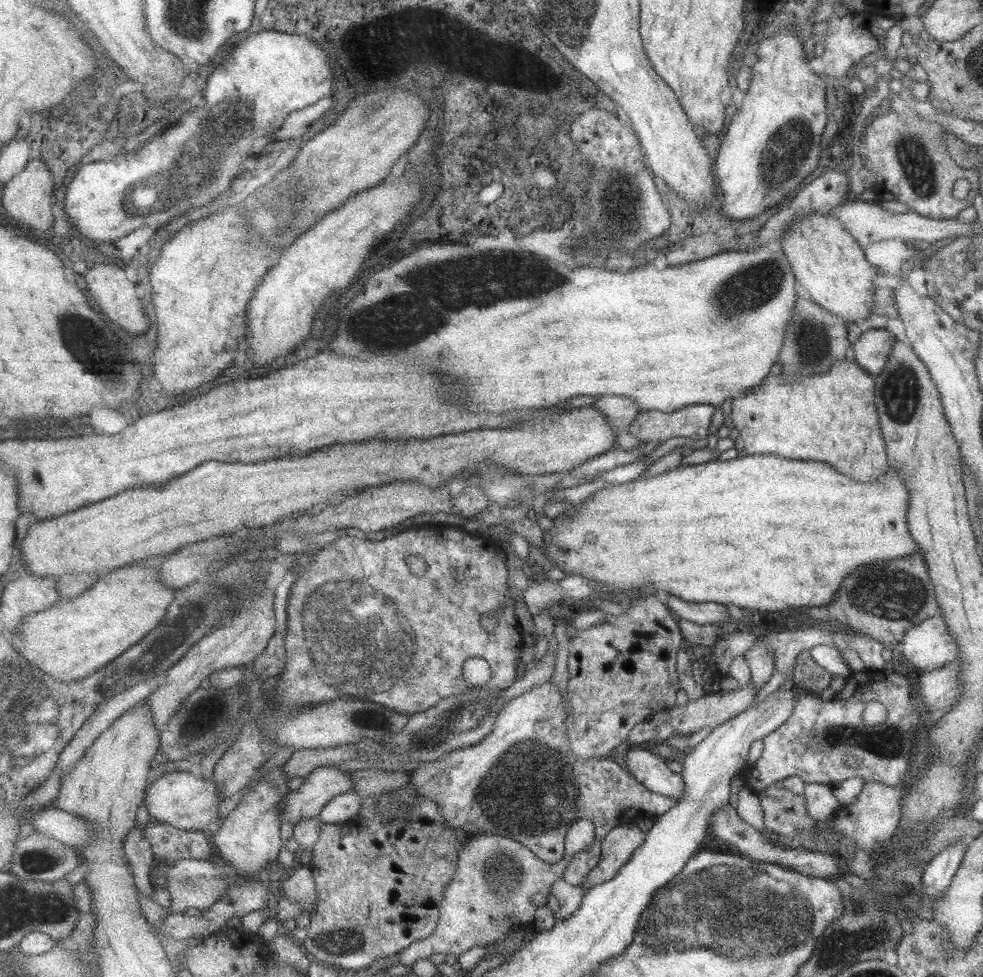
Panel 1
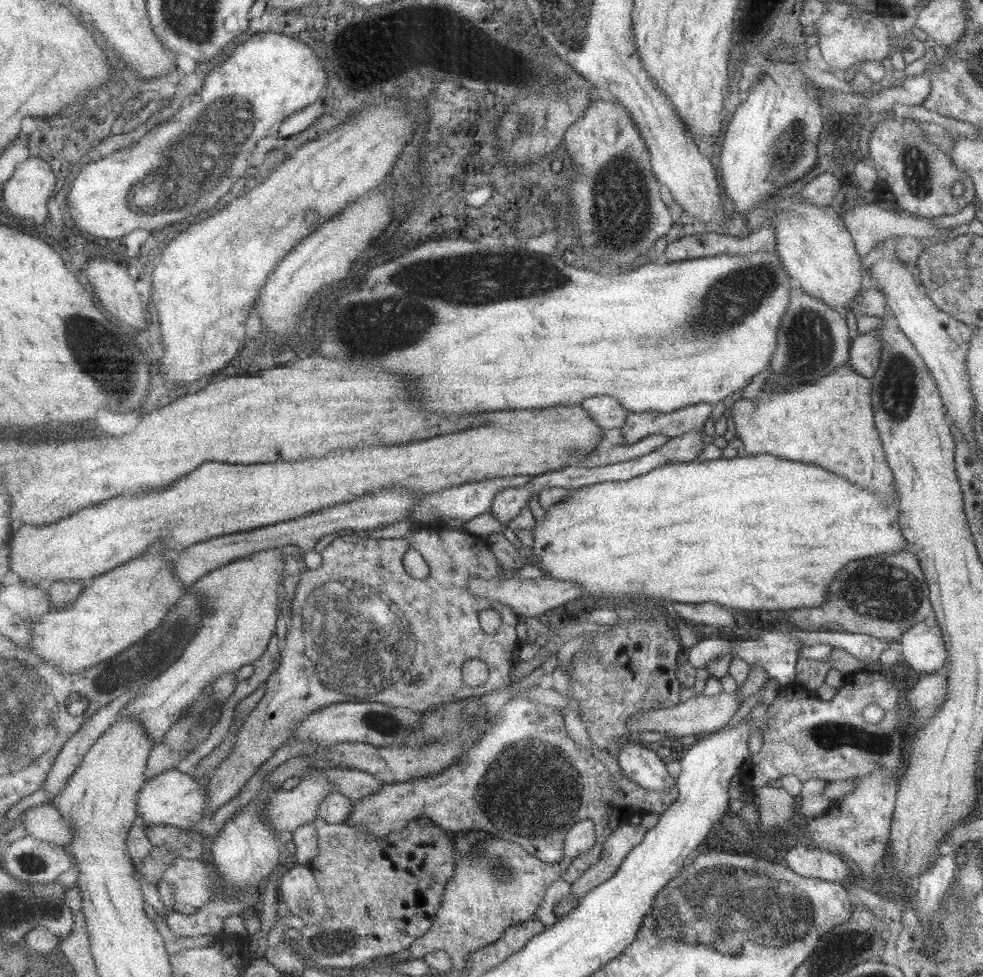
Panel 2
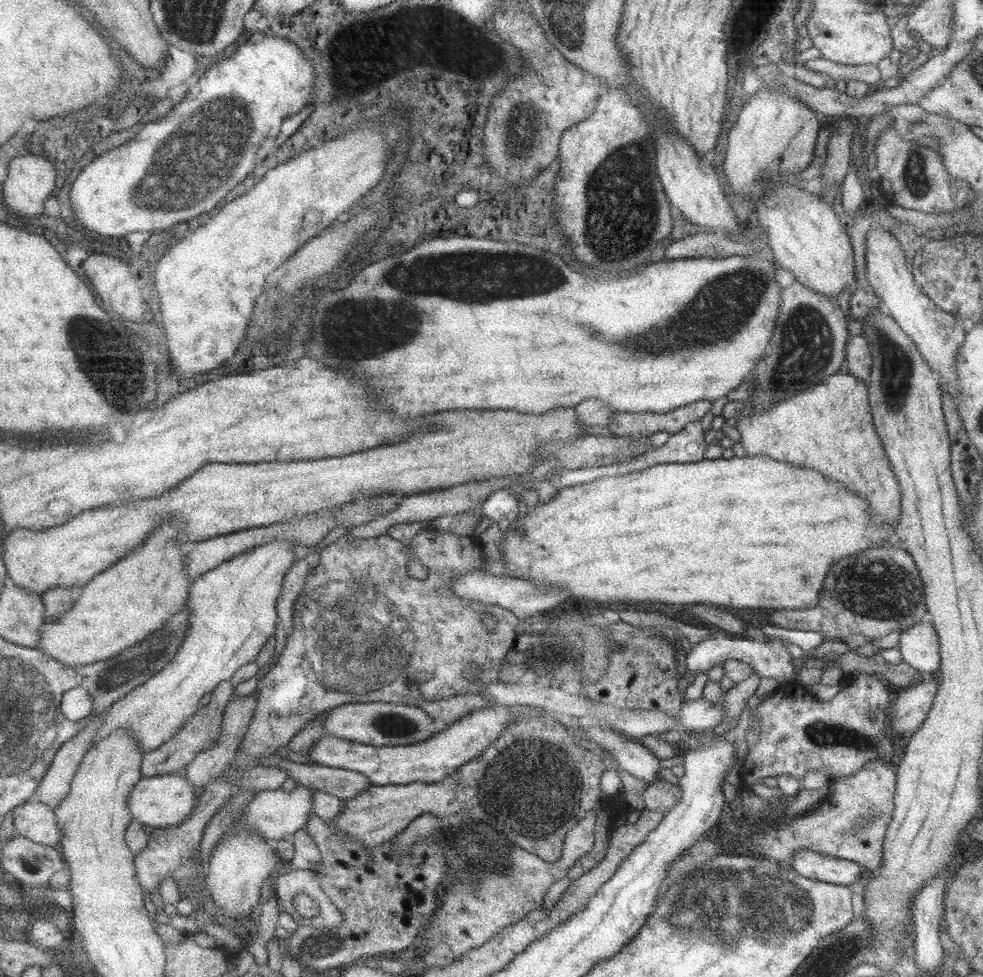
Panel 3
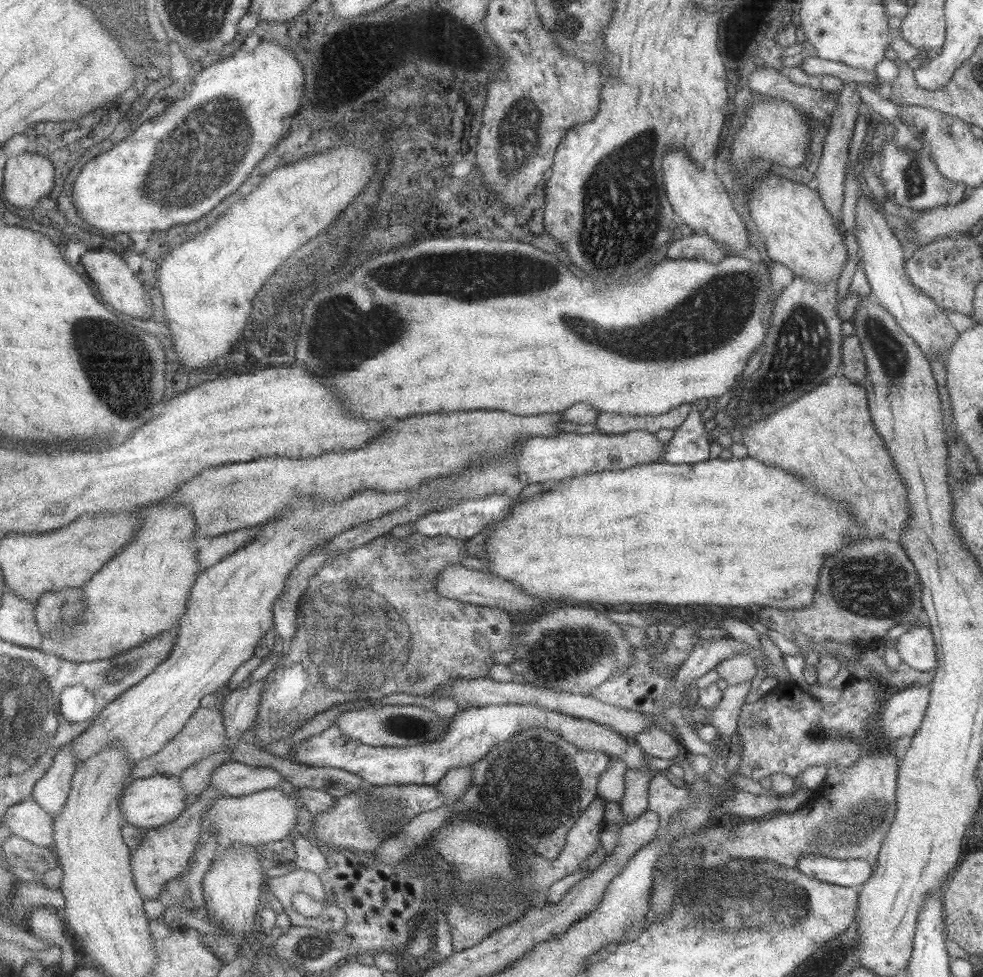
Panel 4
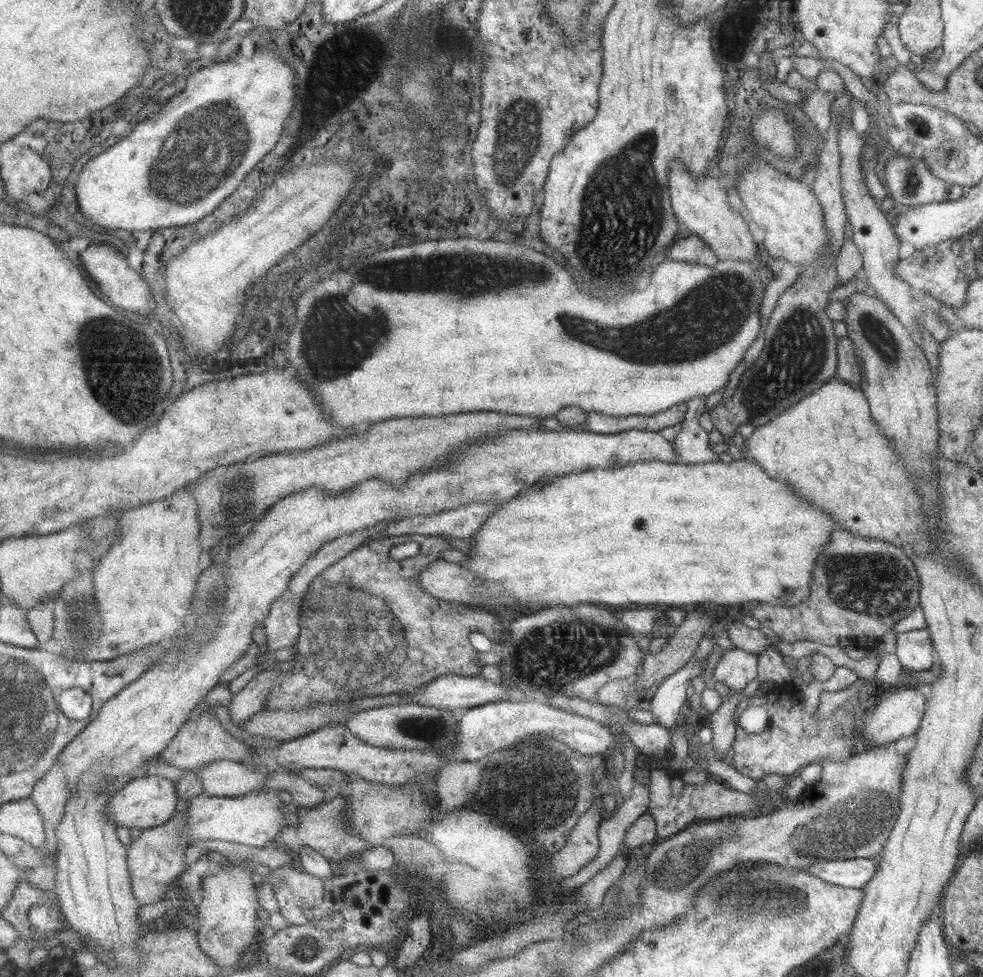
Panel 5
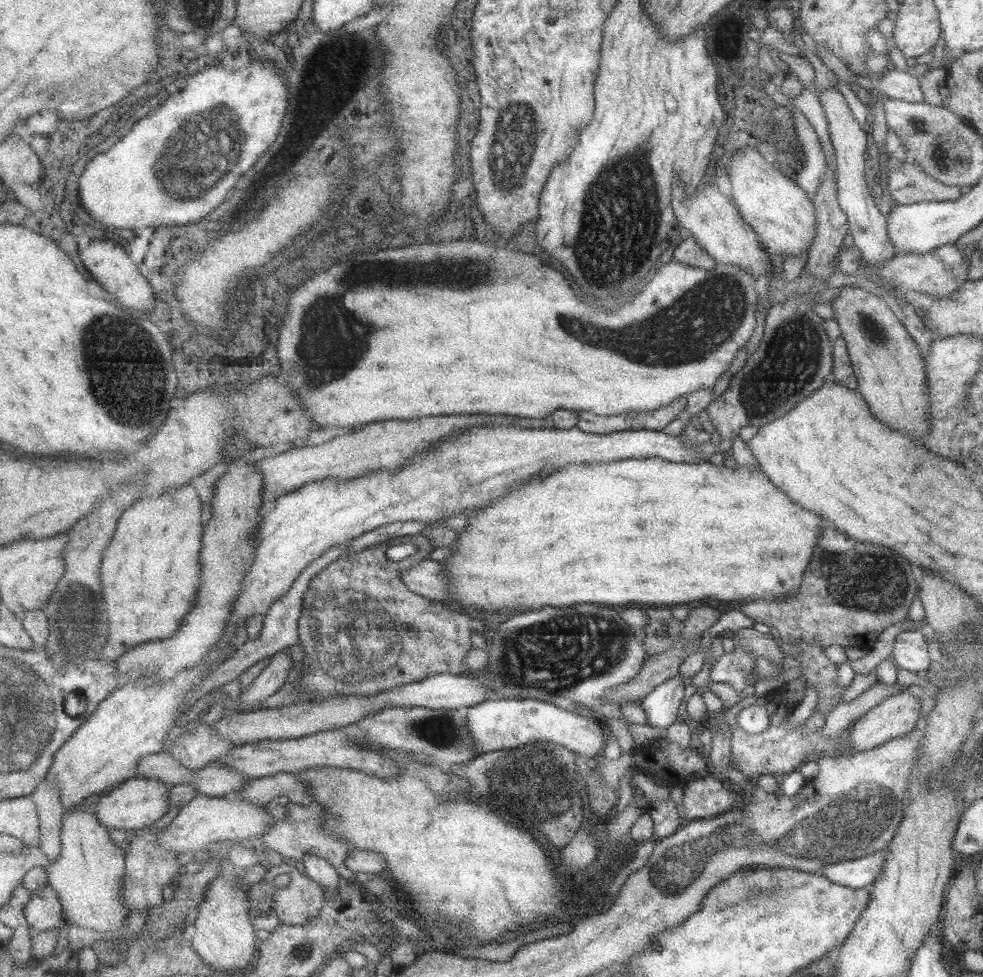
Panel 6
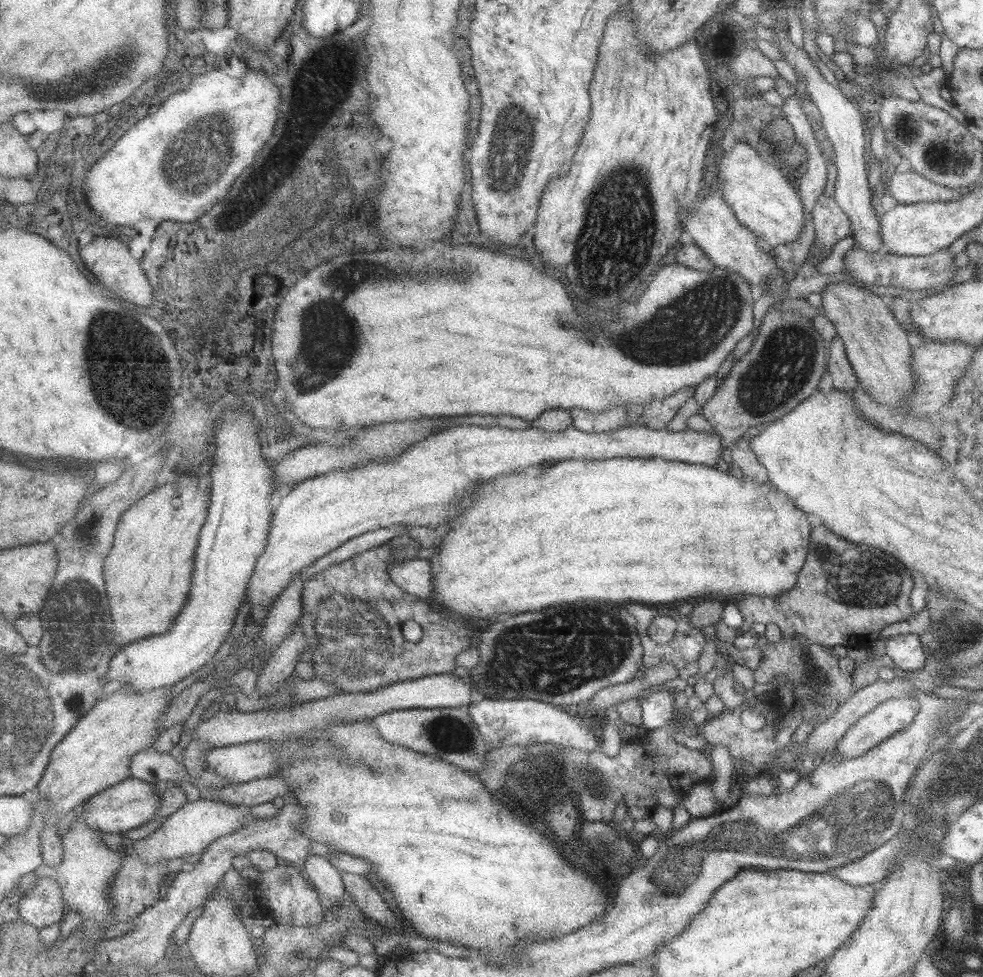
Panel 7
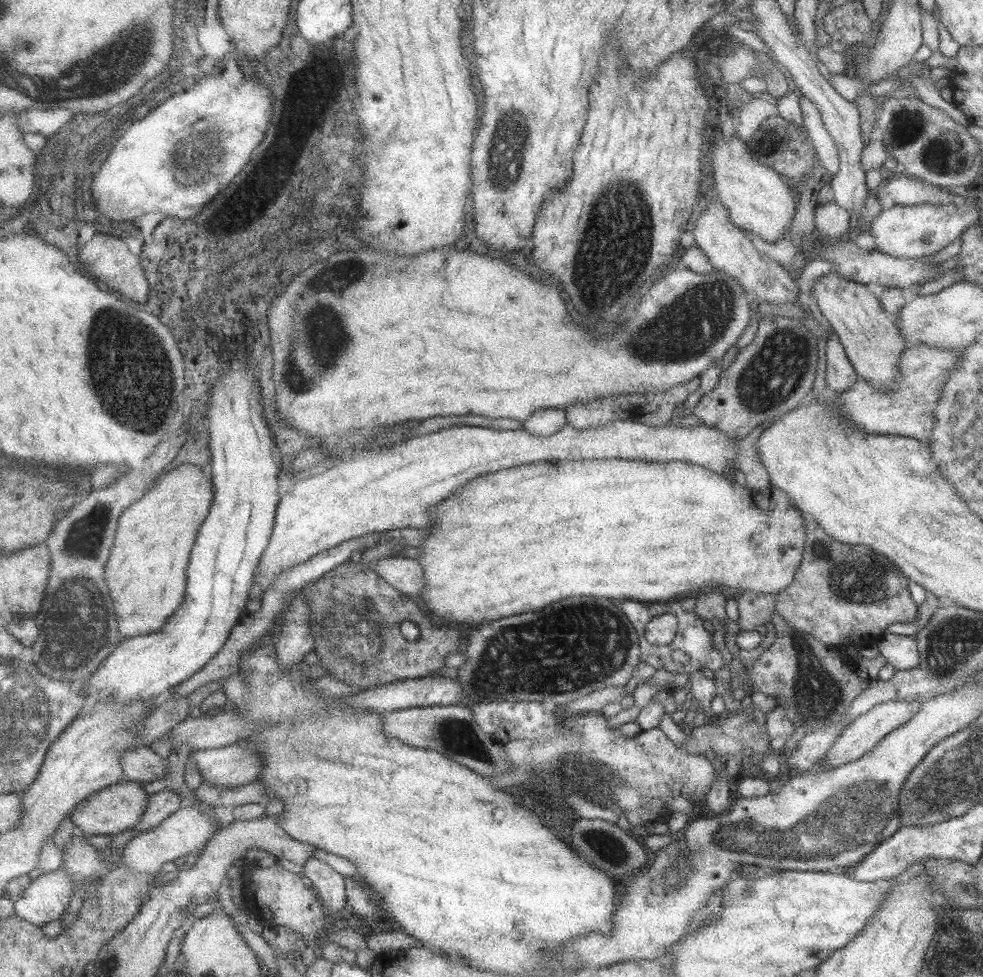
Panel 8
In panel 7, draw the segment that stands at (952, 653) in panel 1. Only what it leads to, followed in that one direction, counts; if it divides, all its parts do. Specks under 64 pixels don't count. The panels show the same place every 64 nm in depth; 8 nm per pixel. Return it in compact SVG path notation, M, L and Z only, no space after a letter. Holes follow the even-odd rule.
M896 634L887 640L885 655L895 667L905 672L920 670L925 665L922 643L917 634Z

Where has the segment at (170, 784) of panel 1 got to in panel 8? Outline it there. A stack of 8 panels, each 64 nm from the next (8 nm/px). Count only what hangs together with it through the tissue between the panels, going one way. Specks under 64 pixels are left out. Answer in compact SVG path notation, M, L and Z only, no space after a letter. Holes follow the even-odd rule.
M125 779L122 783L113 784L104 790L90 794L71 814L76 831L90 835L111 836L133 829L133 826L137 826L137 822L143 818L145 808L149 806L150 794L147 794L141 785L137 781Z

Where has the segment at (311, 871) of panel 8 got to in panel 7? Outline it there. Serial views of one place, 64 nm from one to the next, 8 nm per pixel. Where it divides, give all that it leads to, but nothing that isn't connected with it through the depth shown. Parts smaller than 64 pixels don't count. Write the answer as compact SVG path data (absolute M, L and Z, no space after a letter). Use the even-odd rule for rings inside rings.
M310 854L304 868L311 883L321 892L329 909L343 899L346 886L342 872L331 863L329 858Z

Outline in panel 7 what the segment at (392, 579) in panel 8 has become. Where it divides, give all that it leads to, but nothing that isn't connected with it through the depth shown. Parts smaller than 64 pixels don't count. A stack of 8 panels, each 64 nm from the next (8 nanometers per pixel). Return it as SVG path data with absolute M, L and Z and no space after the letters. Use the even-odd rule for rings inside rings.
M415 559L393 566L389 575L403 590L417 595L421 599L430 600L435 596L433 583L433 565L427 559Z

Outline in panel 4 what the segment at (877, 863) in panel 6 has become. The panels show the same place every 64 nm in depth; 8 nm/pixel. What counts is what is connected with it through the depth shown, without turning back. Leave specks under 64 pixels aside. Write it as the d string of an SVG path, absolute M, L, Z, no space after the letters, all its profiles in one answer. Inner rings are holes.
M812 854L797 858L796 869L806 877L844 887L862 885L872 873L872 865L865 860L841 860Z

